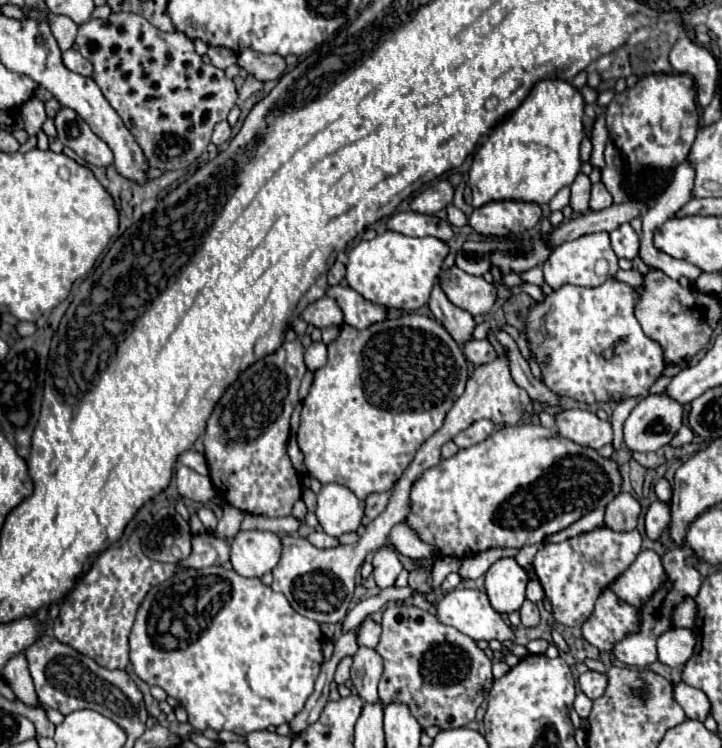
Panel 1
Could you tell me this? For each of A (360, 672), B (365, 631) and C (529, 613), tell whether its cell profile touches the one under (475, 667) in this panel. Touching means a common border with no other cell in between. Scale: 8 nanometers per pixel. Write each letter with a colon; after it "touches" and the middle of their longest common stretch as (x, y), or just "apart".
A: touches (382, 671)
B: touches (380, 634)
C: apart

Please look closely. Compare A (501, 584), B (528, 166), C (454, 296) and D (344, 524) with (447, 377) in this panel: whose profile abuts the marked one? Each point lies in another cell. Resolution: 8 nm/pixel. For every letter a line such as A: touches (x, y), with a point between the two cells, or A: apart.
A: apart
B: apart
C: apart
D: touches (347, 487)

